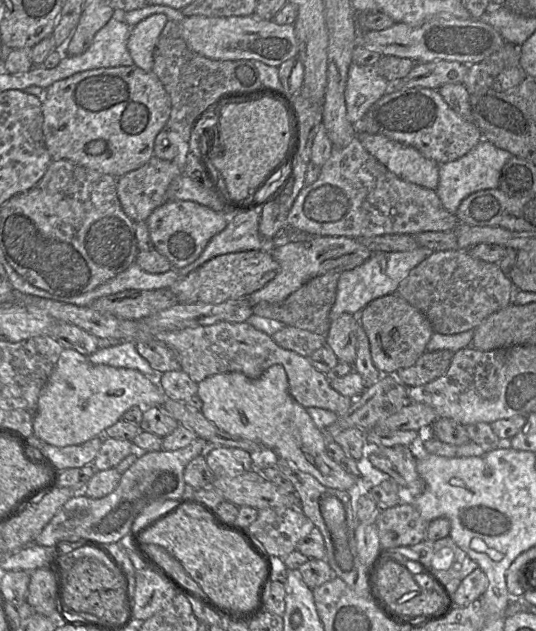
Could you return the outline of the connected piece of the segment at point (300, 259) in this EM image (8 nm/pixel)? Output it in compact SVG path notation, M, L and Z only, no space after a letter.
M316 236L306 241L282 241L271 249L279 264L278 274L263 288L248 297L251 306L260 302L280 302L310 279L326 273L341 273L363 264L373 254L357 239L346 236Z

